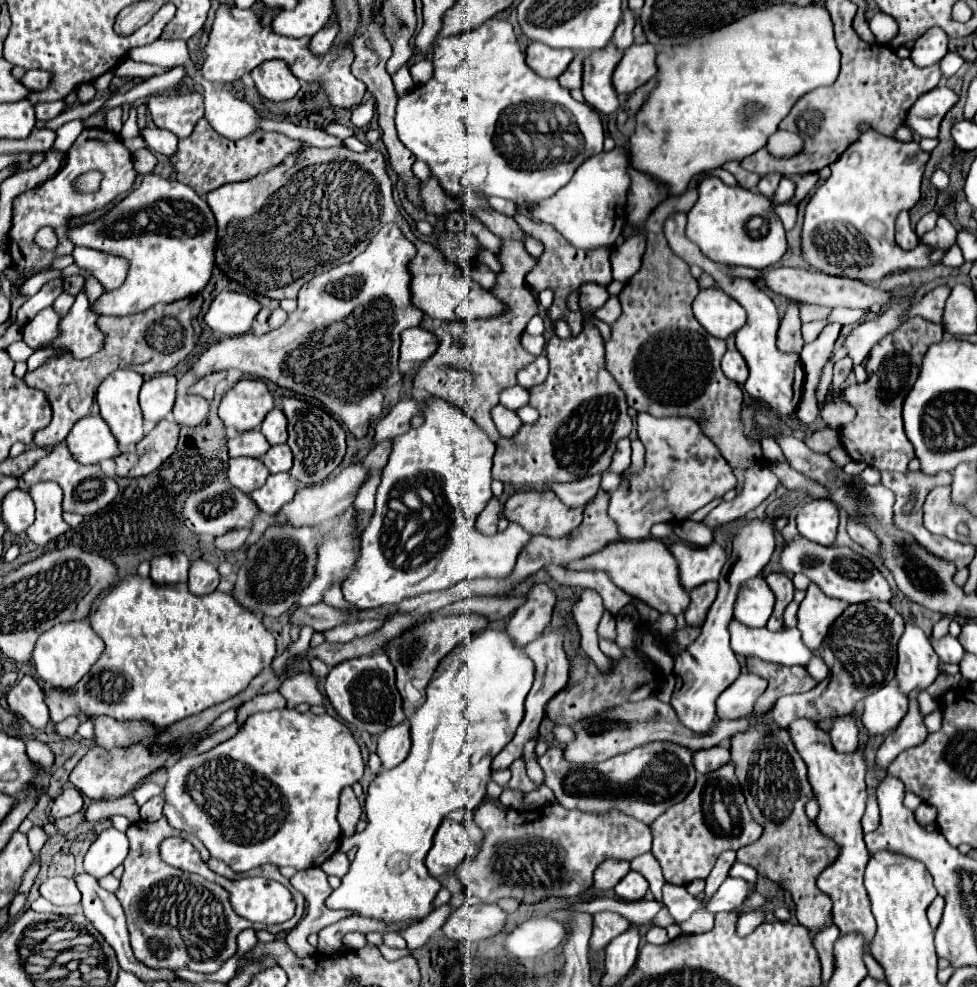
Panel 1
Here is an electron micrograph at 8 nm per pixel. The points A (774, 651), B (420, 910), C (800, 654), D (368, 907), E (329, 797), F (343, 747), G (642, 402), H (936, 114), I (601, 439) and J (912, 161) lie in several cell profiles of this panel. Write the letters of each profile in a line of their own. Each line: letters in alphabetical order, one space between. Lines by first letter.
A C
B D
E F
G
H
I
J

